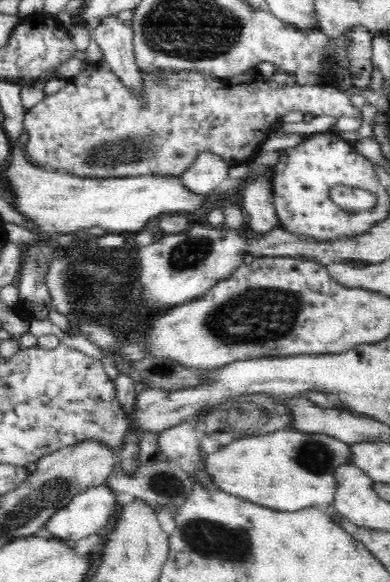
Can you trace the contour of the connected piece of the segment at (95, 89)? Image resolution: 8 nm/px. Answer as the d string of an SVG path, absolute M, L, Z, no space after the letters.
M103 59L99 60L96 63L91 63L87 66L87 69L85 71L81 70L81 73L77 75L77 77L71 77L69 79L69 83L66 83L65 88L61 89L56 95L46 95L43 97L43 101L39 101L37 105L33 105L29 111L26 111L25 114L25 123L24 123L24 132L29 135L29 143L25 145L25 149L27 149L27 155L31 157L31 160L29 161L35 161L35 165L39 167L48 167L48 169L55 169L59 170L60 172L67 172L68 174L73 174L77 175L79 177L85 177L85 178L131 178L135 176L140 176L140 175L147 175L151 174L153 177L175 177L175 176L180 176L184 171L187 171L189 169L189 166L193 163L195 163L195 159L199 157L201 154L211 154L211 155L219 155L220 159L224 160L224 163L227 163L229 166L234 166L236 164L244 164L251 159L254 158L254 156L258 153L260 153L260 147L263 141L265 141L268 137L269 134L273 132L273 127L278 123L279 119L287 115L287 113L291 113L291 111L299 111L303 114L305 113L311 113L313 116L316 115L331 115L331 117L355 117L355 119L361 119L363 121L363 114L361 114L361 108L357 108L351 104L351 98L350 98L350 93L345 92L342 87L337 87L335 85L329 85L325 87L321 86L299 86L296 83L293 83L292 81L286 85L287 89L269 89L269 83L265 83L265 81L261 81L263 77L261 75L255 75L255 73L247 73L249 77L253 77L253 81L251 83L241 83L241 85L231 85L229 89L221 89L221 85L219 83L191 83L191 73L187 73L187 71L177 71L177 75L169 75L167 79L163 79L163 81L157 81L153 75L159 75L159 74L152 74L152 75L147 75L147 79L145 79L145 93L147 93L147 105L143 107L141 105L141 97L137 95L137 93L133 93L133 91L137 91L137 88L127 88L127 85L123 84L121 79L113 74L111 71L110 65L103 61Z

